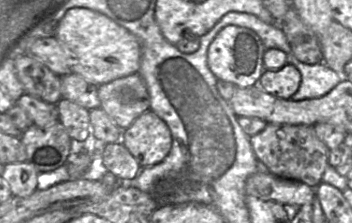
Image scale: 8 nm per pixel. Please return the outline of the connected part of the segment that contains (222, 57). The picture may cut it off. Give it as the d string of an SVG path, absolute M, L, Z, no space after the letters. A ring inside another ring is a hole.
M228 25L218 32L209 45L207 65L218 80L231 83L237 88L248 88L258 85L264 71L264 52L265 47L255 32L248 28Z

